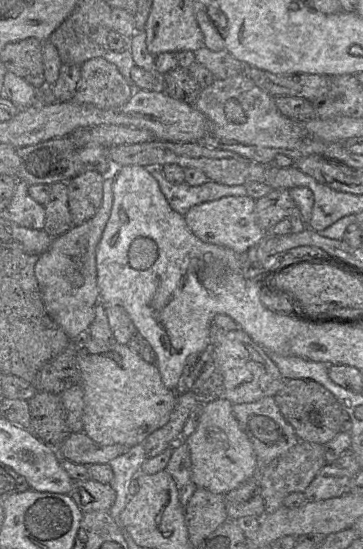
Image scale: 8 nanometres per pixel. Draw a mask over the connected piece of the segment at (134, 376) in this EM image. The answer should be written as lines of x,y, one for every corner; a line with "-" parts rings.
88,333
73,340
76,343
76,359
80,372
80,385
84,392
83,432
100,445
142,444
147,436
164,426
173,411
176,392
165,387
157,366
149,364
127,345
115,341
102,342
91,338

